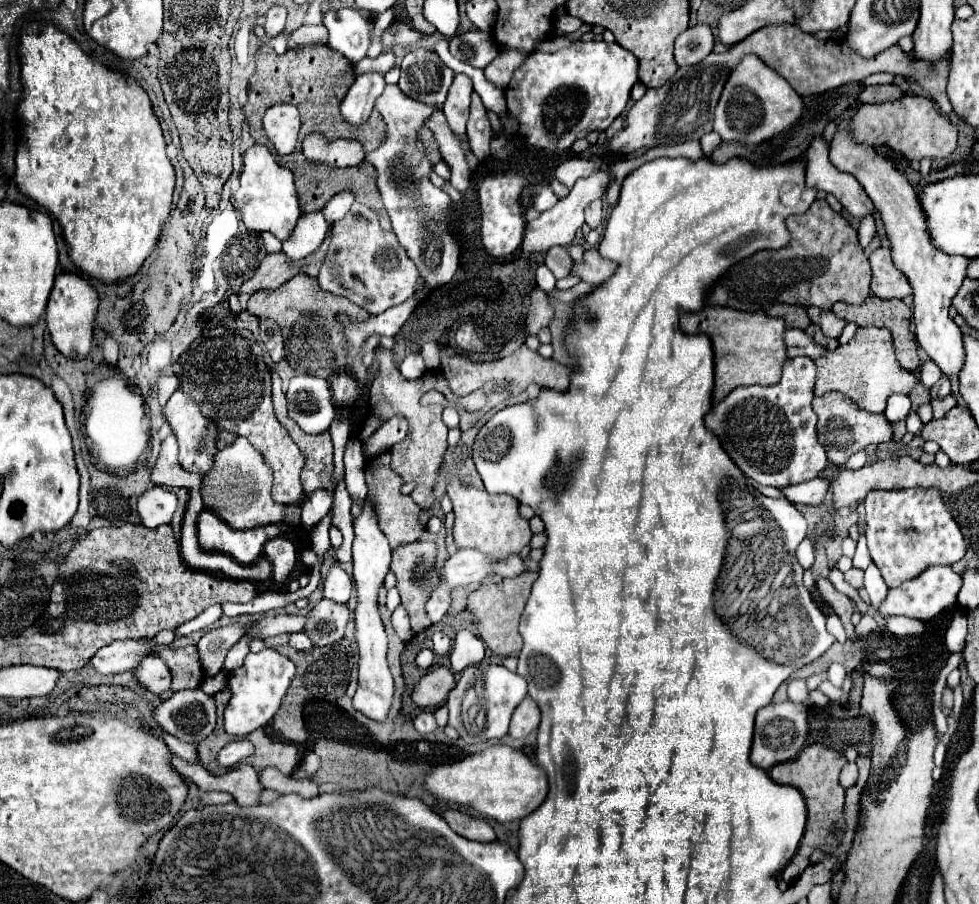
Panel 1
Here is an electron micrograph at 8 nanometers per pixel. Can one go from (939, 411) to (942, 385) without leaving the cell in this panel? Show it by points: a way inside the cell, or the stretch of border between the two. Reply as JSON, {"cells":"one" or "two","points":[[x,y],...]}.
{"cells":"two","points":[[931,402],[934,402],[938,399],[944,400],[945,398],[947,398],[947,396],[951,395]]}

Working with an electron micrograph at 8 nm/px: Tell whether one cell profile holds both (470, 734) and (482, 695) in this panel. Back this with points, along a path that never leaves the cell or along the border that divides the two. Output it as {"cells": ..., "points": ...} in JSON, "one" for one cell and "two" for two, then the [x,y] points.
{"cells":"one","points":[[467,725]]}

